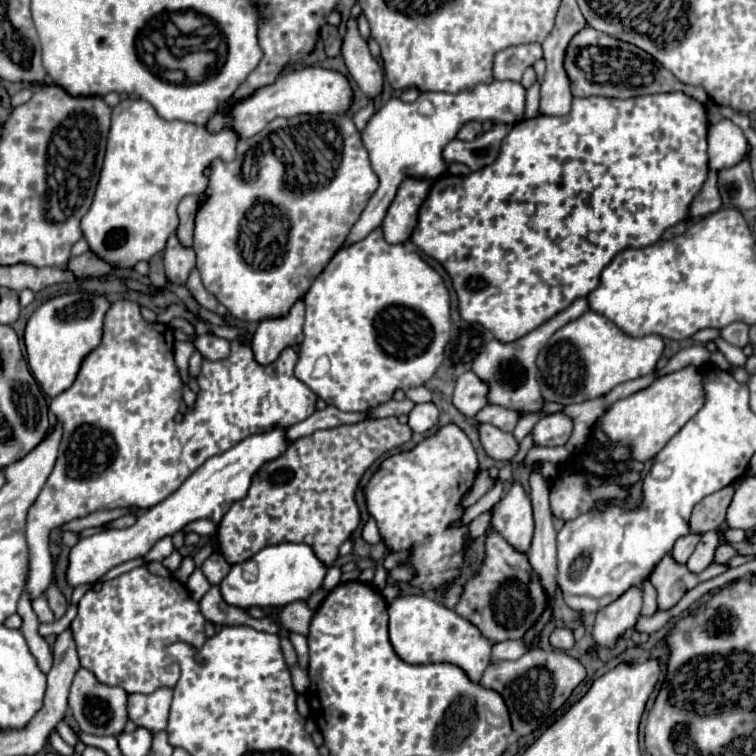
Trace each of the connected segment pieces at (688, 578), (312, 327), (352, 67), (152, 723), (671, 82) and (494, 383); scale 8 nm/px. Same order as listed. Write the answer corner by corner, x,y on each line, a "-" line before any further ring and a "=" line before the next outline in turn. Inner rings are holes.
670,553
664,555
650,573
650,581
658,591
658,609
674,607
688,589
696,587
700,581
706,581
724,573
726,569
728,569
726,565
712,563
710,567
706,567
706,571
694,575
686,569
686,565
678,563
=
382,227
374,229
364,241
358,241
358,243
352,243
352,245
344,245
334,257
332,261
328,263
328,267
318,275
318,279
312,283
310,291
306,293
306,323
304,323
304,341
300,345
300,359
298,359
298,365
296,365
296,377
306,383
320,399
324,399
328,405
334,405
338,407
340,411
366,411
370,407
376,407
378,403
386,403
392,399
394,391
396,389
402,389
402,391
408,391
412,387
418,387
418,385
424,385
426,381
432,379
432,375
436,373
436,369
440,367
442,359
444,359
444,347
450,339
450,293
444,285
444,279
438,275
436,269
432,269
416,251
408,251
402,243
398,245
390,245
386,239
384,239
384,233
382,233
-
326,357
330,367
326,369
326,373
322,373
322,377
318,377
314,373
314,367
318,363
318,359
=
348,17
344,23
346,23
346,35
342,39
342,57
356,85
374,101
378,95
382,95
384,89
382,67
370,55
366,39
358,33
356,21
=
162,687
150,695
128,695
128,699
128,715
136,725
146,727
152,733
166,729
172,703
172,689
=
584,27
574,39
570,41
570,47
566,51
566,71
572,81
572,93
574,97
640,97
650,93
672,93
672,91
684,91
688,97
706,103
708,95
702,91
702,87
690,87
680,83
670,71
666,71
652,55
646,51
622,43
614,37
606,37
600,31
594,31
592,27
-
612,69
612,71
610,71
=
576,299
568,309
560,311
558,315
554,315
552,319
548,319
544,325
536,327
534,331
526,333
524,337
510,341
510,343
502,343
498,339
490,341
486,345
486,349
474,359
472,363
472,371
488,385
488,403
490,405
500,405
504,409
512,409
516,413
530,415
530,413
538,413
544,405
544,397
538,385
538,367
536,367
536,357
540,353
540,349
548,343
550,335
554,335
554,331
558,331
562,325
578,319
582,313
588,311
588,299

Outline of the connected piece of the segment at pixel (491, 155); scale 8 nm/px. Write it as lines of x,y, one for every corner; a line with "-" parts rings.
496,123
490,131
478,135
474,141
460,141
452,139
444,147
444,161
448,165
452,163
464,163
470,167
470,171
480,171
488,165
492,165
502,149
502,139
512,131
512,123

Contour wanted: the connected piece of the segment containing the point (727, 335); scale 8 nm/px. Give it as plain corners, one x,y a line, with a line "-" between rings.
732,323
720,329
720,337
736,347
744,347
748,343
748,325
746,323

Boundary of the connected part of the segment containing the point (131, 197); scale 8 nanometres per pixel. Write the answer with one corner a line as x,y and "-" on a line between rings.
144,99
120,101
112,109
112,127
108,133
106,159
96,187
96,195
90,211
82,219
82,233
88,241
90,251
114,269
134,269
136,263
150,261
154,253
166,247
168,237
178,227
176,205
180,203
180,199
192,193
202,193
208,183
202,171
218,157
222,161
234,159
236,143
238,137
234,135
234,131
220,131
218,135
210,135
204,127
184,121
162,119

